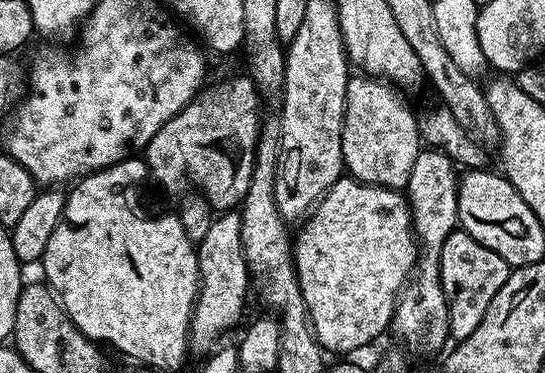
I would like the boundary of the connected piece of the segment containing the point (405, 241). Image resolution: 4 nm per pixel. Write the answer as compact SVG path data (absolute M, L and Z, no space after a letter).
M341 177L315 204L299 229L299 236L293 239L295 272L299 275L315 339L327 353L355 351L373 342L386 327L388 330L392 326L399 293L406 287L417 262L417 240L406 194L399 189L374 187L372 183Z

